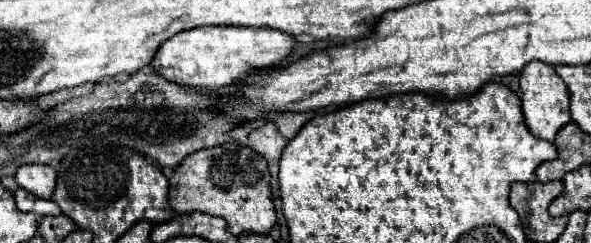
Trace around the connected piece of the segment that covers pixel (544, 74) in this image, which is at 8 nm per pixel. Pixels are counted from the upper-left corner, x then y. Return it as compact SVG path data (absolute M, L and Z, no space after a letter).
M529 62L521 72L521 104L527 128L545 140L553 140L557 130L571 120L569 116L569 90L557 76L555 68L545 62Z

